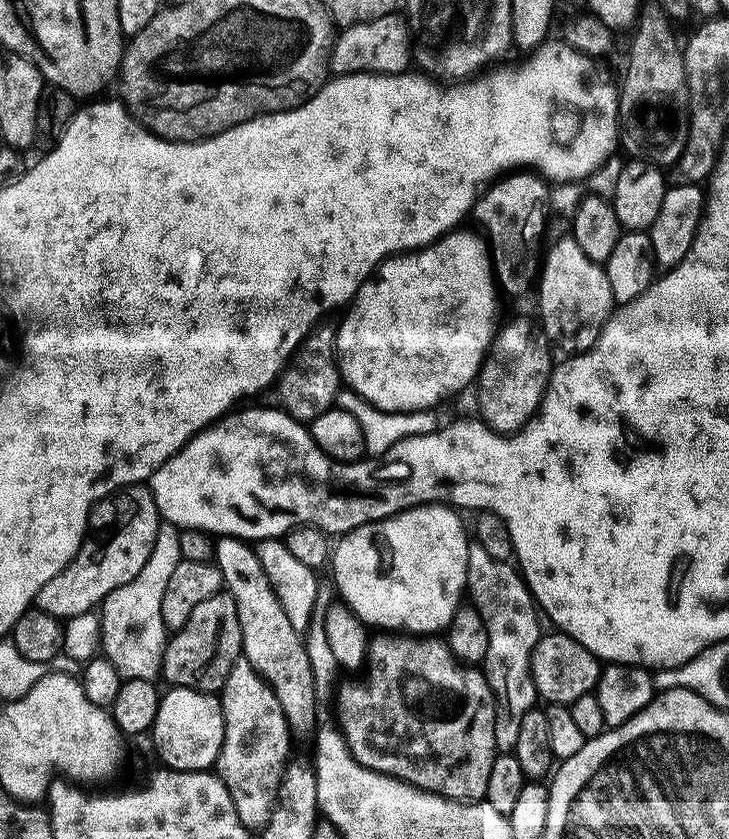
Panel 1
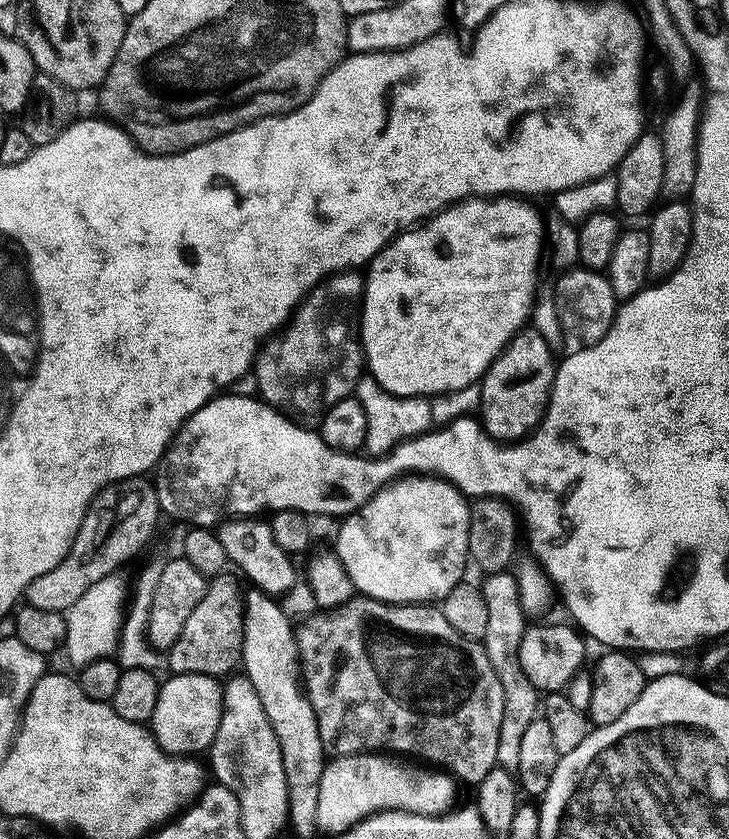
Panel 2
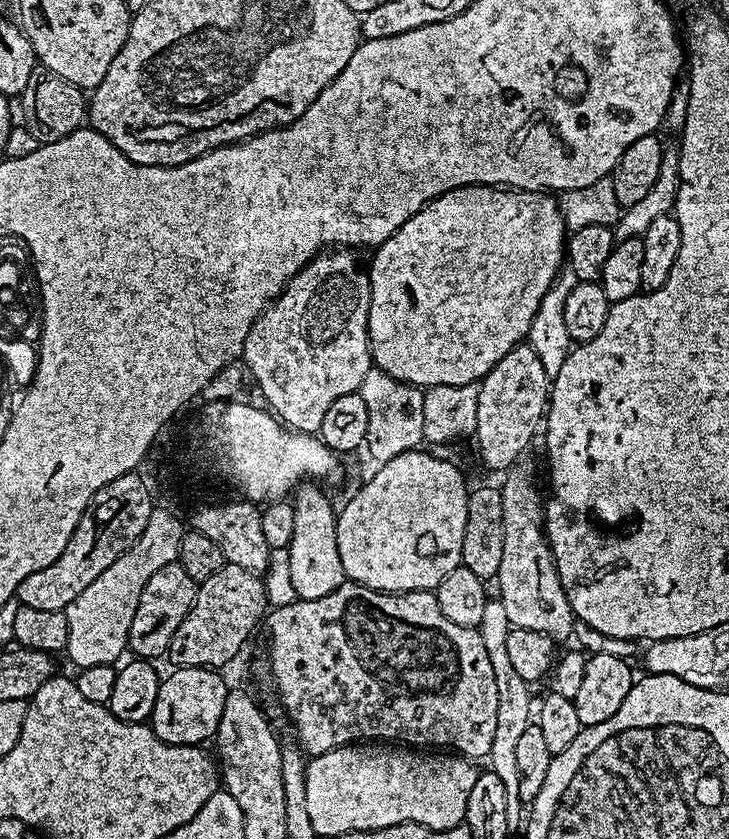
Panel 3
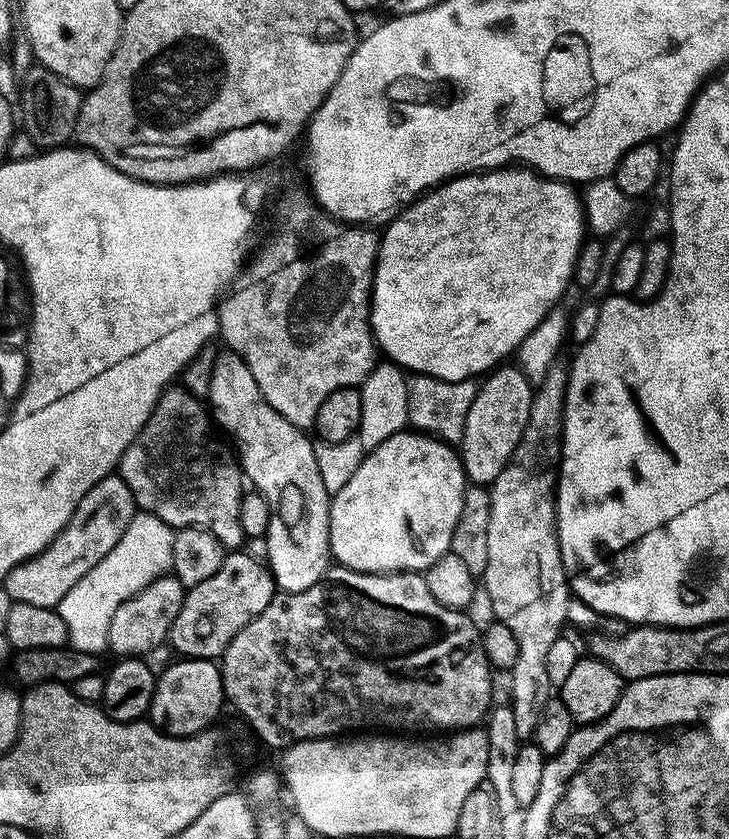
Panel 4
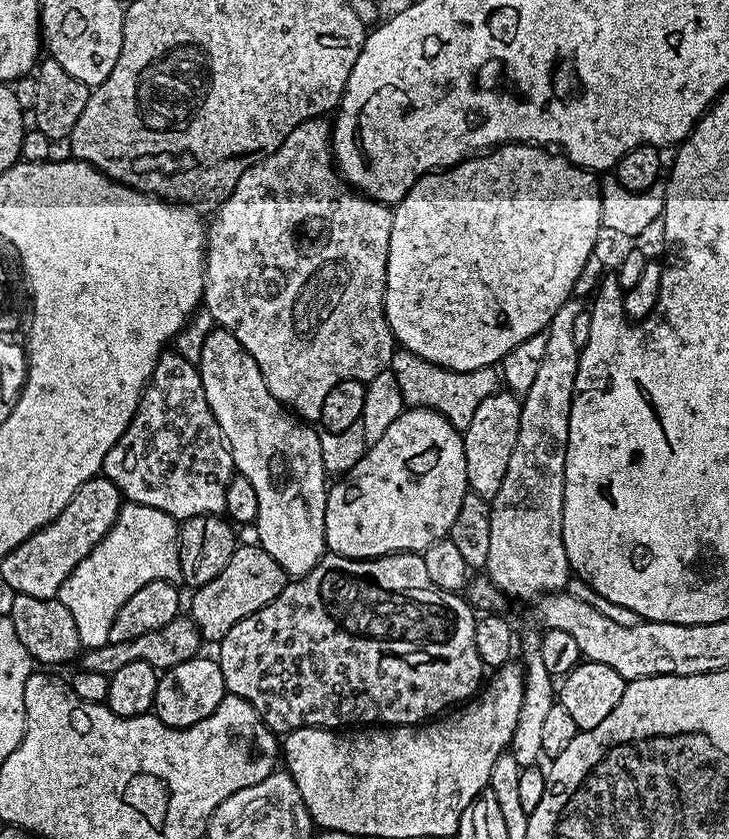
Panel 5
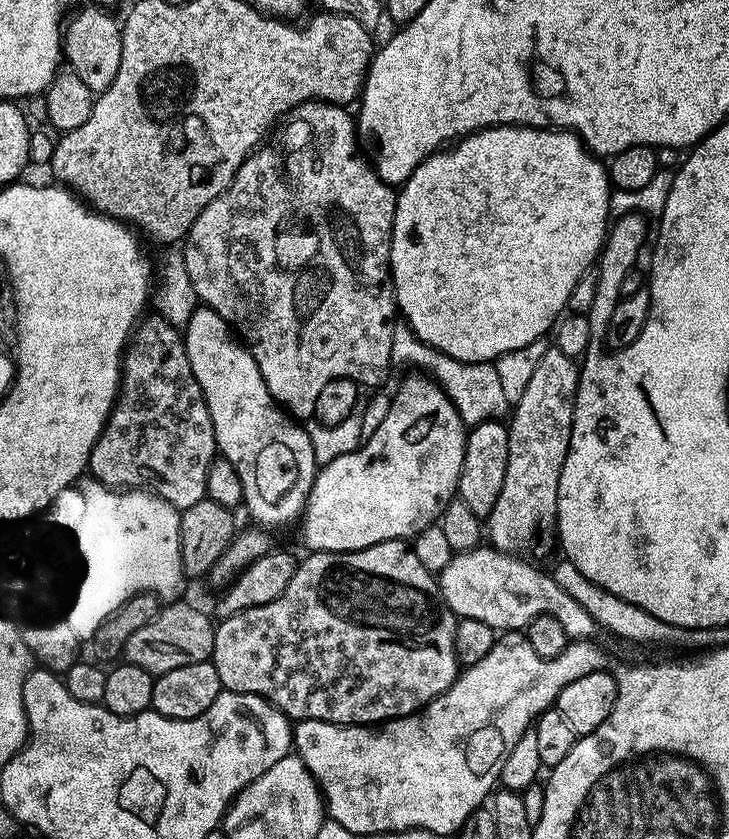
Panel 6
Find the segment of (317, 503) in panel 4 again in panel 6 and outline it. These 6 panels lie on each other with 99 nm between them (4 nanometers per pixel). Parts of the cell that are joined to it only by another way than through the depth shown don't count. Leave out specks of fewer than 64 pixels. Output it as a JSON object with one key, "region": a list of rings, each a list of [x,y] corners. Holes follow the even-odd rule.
{"region":[[[203,306],[195,308],[188,324],[182,328],[182,335],[186,358],[190,358],[190,370],[194,370],[194,378],[202,390],[210,418],[214,422],[219,455],[230,461],[234,470],[238,470],[238,478],[242,478],[243,507],[248,508],[249,514],[260,523],[257,525],[268,530],[292,524],[295,520],[297,523],[301,519],[318,471],[314,446],[311,445],[307,431],[303,427],[299,428],[296,425],[299,423],[276,403],[251,351],[237,339],[230,325],[214,309]]]}

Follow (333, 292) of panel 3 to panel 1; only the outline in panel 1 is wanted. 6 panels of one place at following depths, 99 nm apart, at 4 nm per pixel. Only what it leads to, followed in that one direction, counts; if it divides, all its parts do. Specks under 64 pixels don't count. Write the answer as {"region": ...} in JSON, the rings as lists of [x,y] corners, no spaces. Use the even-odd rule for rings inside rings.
{"region":[[[316,330],[305,338],[290,366],[280,373],[274,392],[280,395],[278,404],[283,411],[295,420],[310,422],[337,403],[342,392],[340,388],[342,389],[342,375],[336,351],[336,337],[332,334],[323,336],[320,330]]]}

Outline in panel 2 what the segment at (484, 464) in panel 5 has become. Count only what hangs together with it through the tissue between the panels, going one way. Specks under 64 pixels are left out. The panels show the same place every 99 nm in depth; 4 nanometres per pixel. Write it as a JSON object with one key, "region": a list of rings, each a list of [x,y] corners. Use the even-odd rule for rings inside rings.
{"region":[[[535,327],[516,333],[508,347],[496,357],[482,377],[481,400],[478,407],[484,431],[501,442],[515,442],[531,433],[548,408],[557,361],[552,361],[553,345],[544,340]]]}

